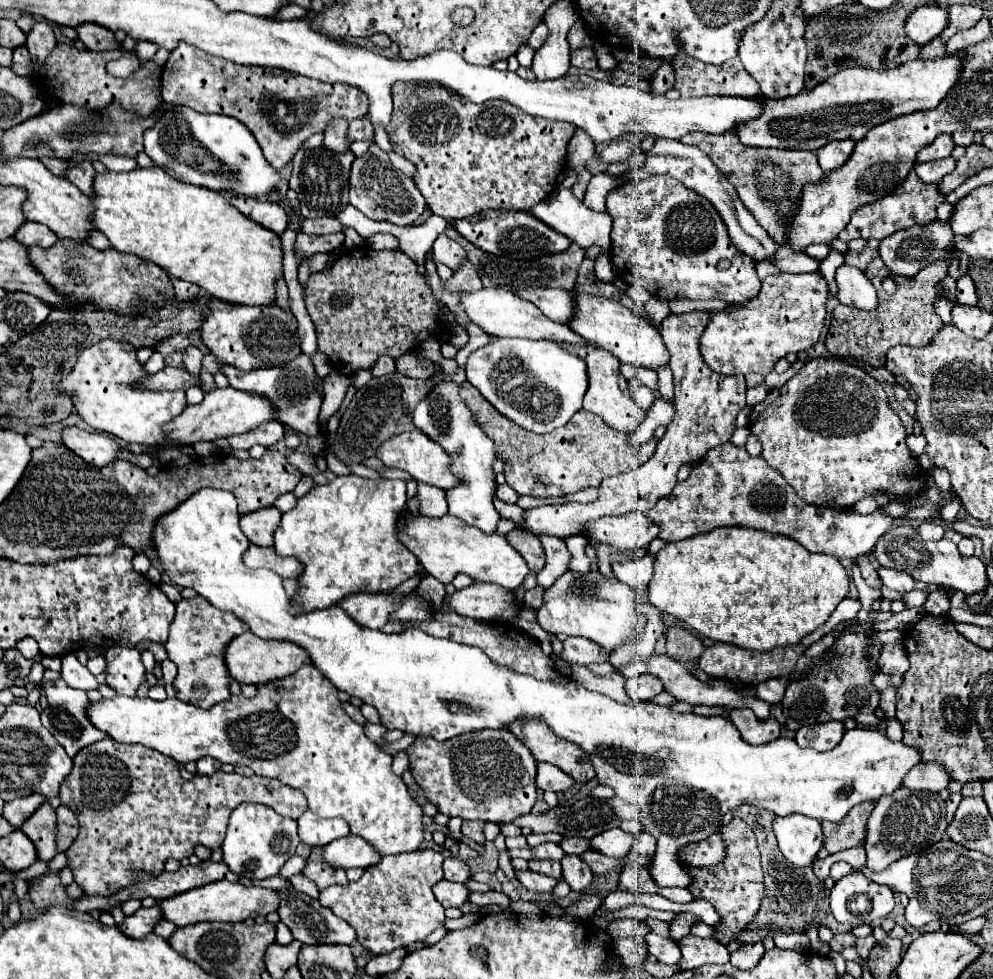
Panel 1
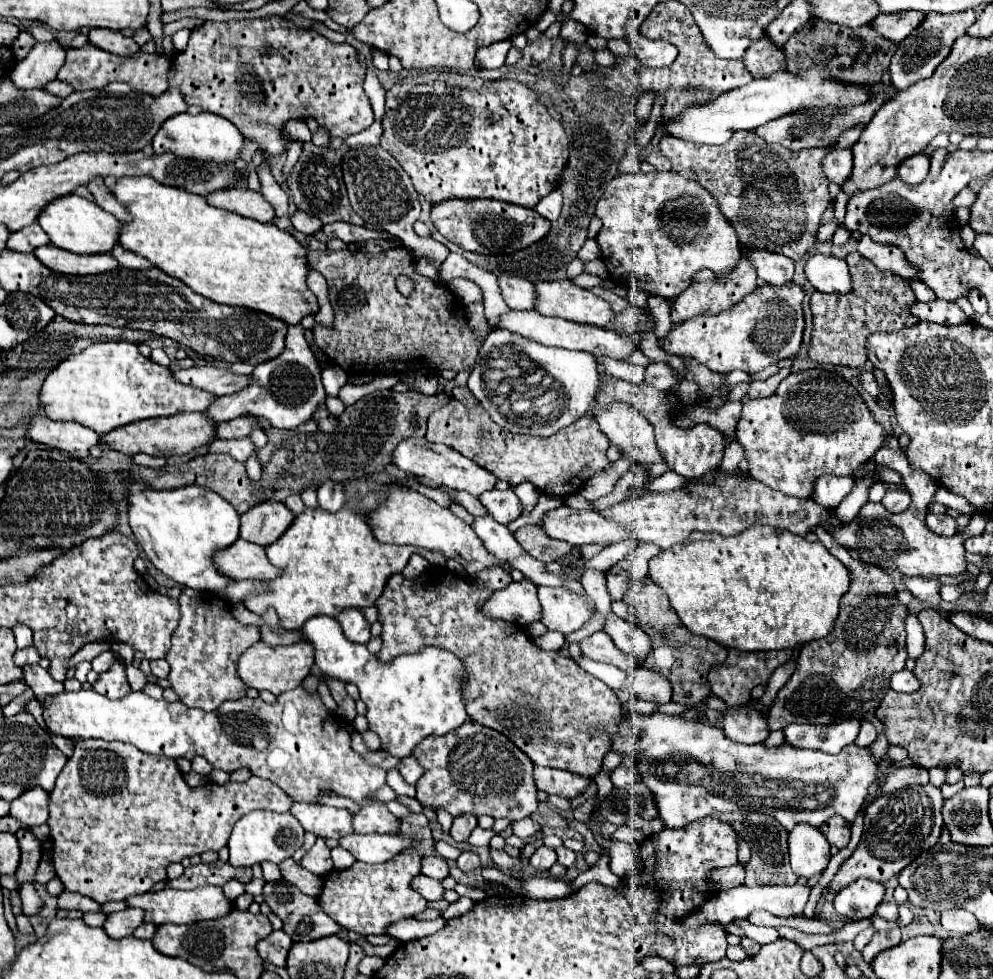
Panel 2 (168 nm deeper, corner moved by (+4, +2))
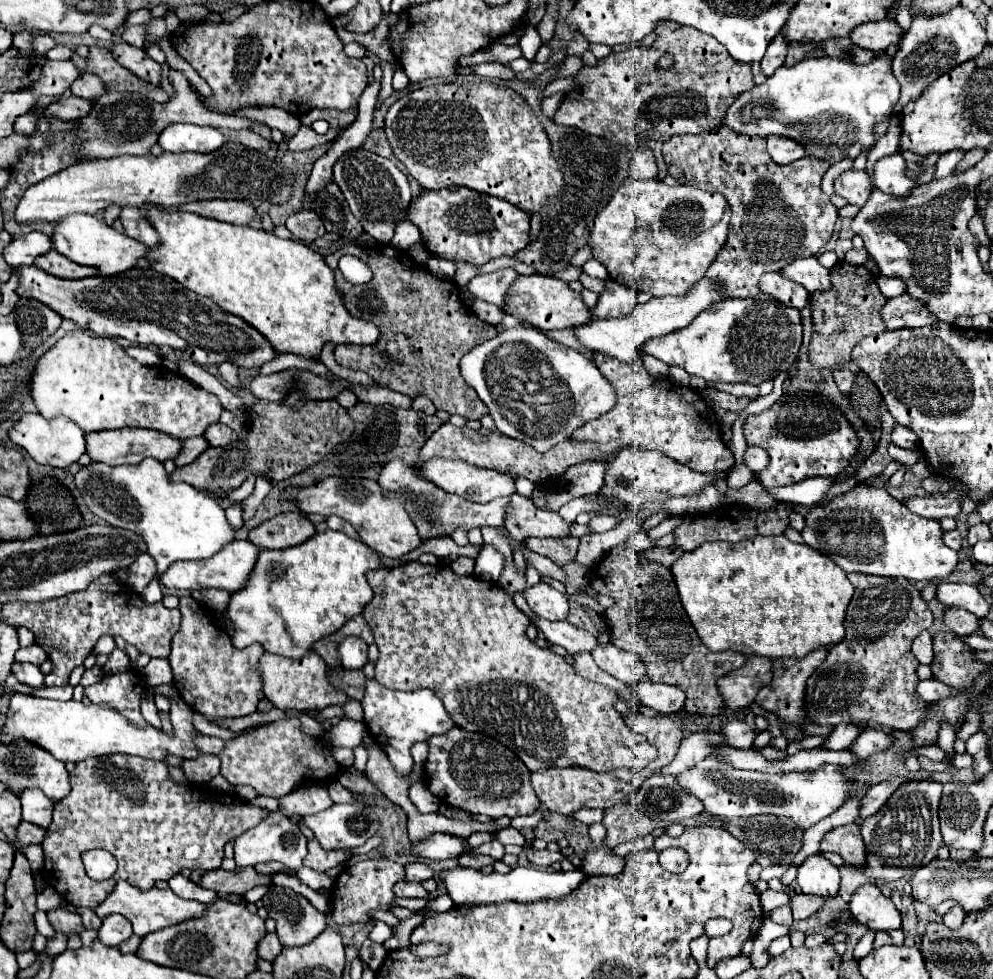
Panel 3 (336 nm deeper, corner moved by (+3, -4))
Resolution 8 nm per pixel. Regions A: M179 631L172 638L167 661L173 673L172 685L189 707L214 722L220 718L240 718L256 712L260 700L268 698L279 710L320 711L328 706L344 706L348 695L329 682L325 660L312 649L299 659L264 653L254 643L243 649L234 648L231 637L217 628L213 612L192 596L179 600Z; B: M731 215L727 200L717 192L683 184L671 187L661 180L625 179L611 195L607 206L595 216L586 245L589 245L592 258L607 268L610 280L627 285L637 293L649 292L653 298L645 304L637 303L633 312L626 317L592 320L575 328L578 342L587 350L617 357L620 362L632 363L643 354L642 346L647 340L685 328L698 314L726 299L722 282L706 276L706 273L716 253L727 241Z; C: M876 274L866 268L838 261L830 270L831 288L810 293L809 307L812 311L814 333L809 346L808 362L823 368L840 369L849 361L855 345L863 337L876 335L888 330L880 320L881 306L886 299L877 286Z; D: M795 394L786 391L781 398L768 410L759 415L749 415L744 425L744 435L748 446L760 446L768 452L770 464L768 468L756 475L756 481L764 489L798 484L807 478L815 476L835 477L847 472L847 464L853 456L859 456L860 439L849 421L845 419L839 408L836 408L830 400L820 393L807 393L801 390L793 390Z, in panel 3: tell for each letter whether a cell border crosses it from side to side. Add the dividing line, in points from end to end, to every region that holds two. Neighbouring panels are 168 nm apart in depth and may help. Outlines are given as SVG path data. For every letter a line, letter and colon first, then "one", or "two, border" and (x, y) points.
A: two, border (264, 653), (258, 660), (258, 670), (261, 677), (262, 692), (265, 696)
B: two, border (705, 276), (703, 275), (678, 295), (653, 297)
C: one
D: one

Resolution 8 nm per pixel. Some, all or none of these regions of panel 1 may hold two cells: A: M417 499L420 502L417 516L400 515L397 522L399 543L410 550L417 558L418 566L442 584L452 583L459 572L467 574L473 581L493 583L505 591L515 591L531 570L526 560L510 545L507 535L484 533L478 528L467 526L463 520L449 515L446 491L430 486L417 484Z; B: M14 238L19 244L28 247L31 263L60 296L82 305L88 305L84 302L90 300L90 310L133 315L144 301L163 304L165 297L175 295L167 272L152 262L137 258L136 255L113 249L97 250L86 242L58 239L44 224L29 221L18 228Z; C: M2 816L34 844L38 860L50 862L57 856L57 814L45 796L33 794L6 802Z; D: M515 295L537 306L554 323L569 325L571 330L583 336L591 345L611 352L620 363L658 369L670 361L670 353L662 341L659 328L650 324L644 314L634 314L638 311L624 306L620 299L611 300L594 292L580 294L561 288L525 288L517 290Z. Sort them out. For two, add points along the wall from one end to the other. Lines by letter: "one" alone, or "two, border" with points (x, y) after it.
A: two, border (420, 514), (428, 516), (447, 514)
B: two, border (58, 239), (47, 248), (40, 245), (32, 245), (28, 249)
C: two, border (46, 801), (31, 814), (18, 828)
D: two, border (573, 291), (575, 310), (569, 320), (569, 324)

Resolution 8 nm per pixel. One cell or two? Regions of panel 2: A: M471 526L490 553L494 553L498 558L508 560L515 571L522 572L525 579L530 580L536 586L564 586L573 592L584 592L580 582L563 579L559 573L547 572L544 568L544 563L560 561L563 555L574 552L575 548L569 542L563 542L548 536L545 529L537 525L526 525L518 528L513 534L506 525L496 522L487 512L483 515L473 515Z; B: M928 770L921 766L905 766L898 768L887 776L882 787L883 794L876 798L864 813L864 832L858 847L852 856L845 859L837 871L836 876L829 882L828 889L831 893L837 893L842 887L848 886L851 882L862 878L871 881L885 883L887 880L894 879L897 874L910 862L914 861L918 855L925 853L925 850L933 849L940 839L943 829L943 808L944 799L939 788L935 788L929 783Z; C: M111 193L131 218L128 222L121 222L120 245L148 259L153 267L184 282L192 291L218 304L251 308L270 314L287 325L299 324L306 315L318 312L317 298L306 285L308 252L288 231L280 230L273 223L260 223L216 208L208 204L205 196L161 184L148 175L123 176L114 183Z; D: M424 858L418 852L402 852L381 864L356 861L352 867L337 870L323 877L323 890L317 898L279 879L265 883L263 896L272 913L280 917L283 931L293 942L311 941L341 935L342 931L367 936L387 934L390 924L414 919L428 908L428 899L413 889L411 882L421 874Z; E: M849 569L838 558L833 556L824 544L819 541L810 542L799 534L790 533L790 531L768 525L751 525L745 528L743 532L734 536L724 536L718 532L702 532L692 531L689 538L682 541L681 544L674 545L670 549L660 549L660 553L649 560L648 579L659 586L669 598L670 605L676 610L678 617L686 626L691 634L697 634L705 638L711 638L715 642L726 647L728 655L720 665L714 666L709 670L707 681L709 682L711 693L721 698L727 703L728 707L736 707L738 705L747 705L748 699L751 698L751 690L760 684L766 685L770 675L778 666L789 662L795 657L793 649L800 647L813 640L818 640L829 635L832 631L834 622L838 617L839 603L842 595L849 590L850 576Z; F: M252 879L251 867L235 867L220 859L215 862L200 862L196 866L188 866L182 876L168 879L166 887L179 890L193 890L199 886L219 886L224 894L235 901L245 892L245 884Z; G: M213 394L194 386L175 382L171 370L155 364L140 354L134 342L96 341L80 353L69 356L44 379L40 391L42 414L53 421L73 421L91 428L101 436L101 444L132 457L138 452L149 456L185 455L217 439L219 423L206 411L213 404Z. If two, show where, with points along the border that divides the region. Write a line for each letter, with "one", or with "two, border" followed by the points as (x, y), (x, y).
A: two, border (513, 534), (517, 543), (530, 556), (543, 563)
B: two, border (929, 783), (909, 785), (883, 793)
C: one
D: two, border (317, 898), (319, 906), (344, 929)
E: two, border (727, 649), (734, 647), (743, 652), (792, 649)
F: two, border (244, 885), (238, 879), (230, 878), (220, 886)
G: two, border (205, 412), (180, 411), (171, 415), (139, 419), (126, 423), (101, 436)

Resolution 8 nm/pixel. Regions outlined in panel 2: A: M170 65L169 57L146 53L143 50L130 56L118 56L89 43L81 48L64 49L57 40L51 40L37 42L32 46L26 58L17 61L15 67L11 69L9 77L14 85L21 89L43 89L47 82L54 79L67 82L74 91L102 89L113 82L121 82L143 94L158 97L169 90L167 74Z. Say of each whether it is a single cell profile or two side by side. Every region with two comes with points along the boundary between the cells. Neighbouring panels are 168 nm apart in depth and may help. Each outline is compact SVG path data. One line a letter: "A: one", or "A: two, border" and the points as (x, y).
A: two, border (66, 49), (64, 60), (56, 75), (57, 78)

